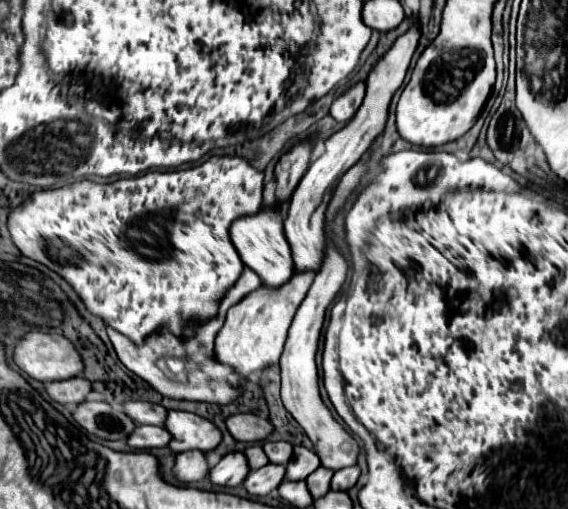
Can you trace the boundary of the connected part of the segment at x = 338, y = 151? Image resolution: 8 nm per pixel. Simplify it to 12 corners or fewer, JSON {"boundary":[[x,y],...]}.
{"boundary":[[419,30],[367,78],[353,120],[325,140],[283,222],[297,274],[319,272],[339,180],[383,132]]}

